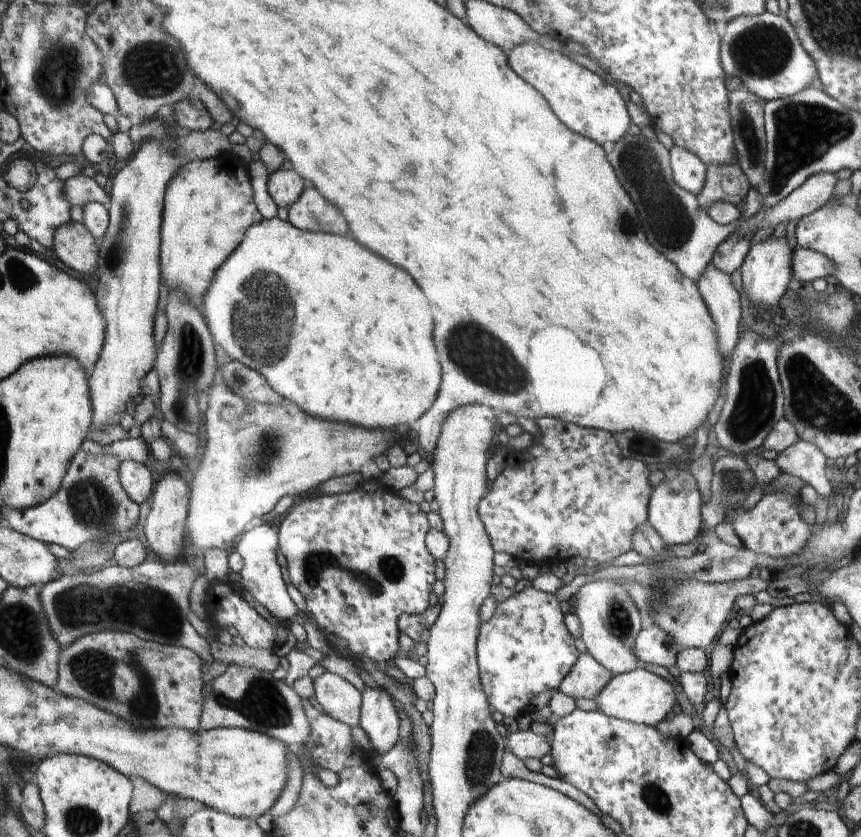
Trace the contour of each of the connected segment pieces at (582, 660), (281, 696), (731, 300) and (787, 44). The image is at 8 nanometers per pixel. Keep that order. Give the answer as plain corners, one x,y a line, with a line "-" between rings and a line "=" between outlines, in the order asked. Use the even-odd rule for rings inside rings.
588,651
580,653
570,675
560,685
560,692
576,700
596,698
612,678
611,670
598,662
=
233,666
215,678
212,690
204,701
202,731
224,727
256,731
280,739
285,745
300,748
311,733
311,723
298,694
282,679
274,679
272,673
252,668
=
714,265
708,266
697,286
719,328
719,341
723,352
730,356
739,339
738,324
742,318
740,295
730,275
=
764,11
756,16
740,15
721,27
721,33
722,48
720,56
724,72
728,76
738,76
743,86
751,93
762,98
763,101
794,96
797,92
810,85
814,76
818,77
816,62
808,54
808,51
805,50
795,27
785,17
768,11

